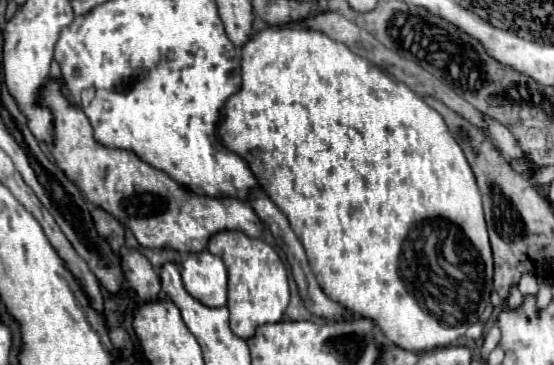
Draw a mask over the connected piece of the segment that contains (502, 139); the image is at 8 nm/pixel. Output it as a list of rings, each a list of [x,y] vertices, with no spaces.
[[[486,118],[486,122],[488,122],[488,136],[494,140],[494,144],[500,148],[500,152],[502,152],[504,156],[508,156],[510,160],[520,160],[520,158],[524,158],[524,154],[522,154],[522,150],[518,148],[518,144],[516,144],[512,132],[510,132],[506,126],[502,126],[502,124],[498,124],[498,122],[490,120],[490,118]]]

